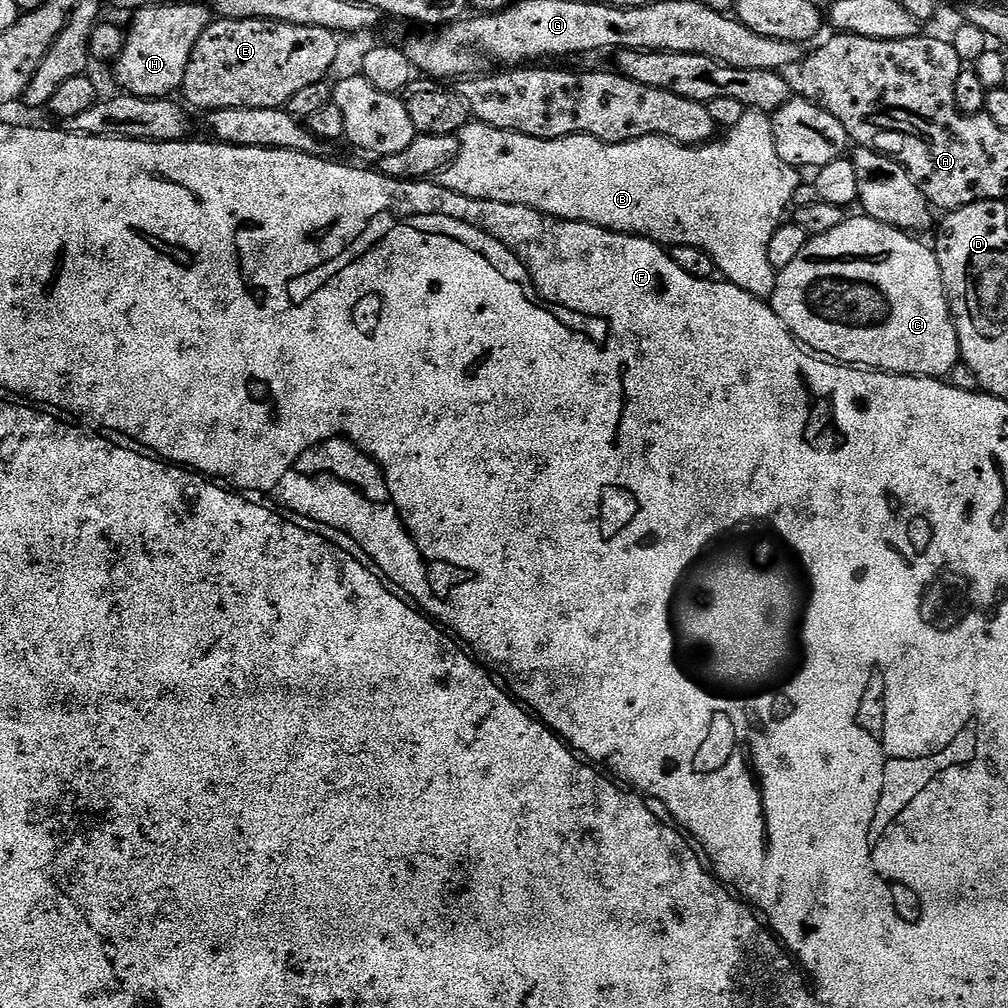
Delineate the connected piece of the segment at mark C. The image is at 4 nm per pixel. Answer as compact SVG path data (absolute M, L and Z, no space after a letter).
M857 214L856 217L846 218L842 226L830 230L830 234L812 236L806 246L806 254L801 254L795 260L790 260L779 269L776 277L776 289L770 297L770 303L778 314L778 318L793 336L805 348L821 357L827 358L838 364L859 366L865 370L890 372L893 376L931 376L933 378L951 377L957 364L961 363L960 336L956 333L956 321L952 314L952 306L948 294L948 286L944 283L944 271L940 268L940 257L931 252L924 244L919 244L915 235L901 232L899 228L891 228L882 222L872 220L870 217Z

